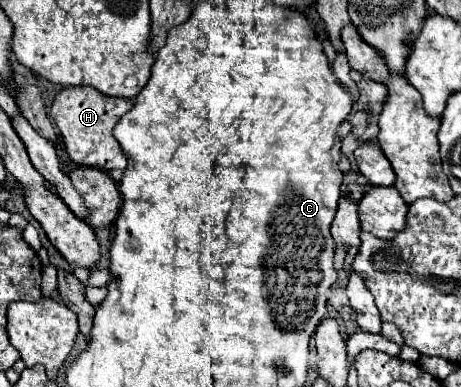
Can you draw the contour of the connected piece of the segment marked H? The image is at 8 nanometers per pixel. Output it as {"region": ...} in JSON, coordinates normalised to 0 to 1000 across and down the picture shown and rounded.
{"region":[[[141,225],[115,261],[106,297],[132,339],[132,359],[145,380],[145,401],[180,432],[206,432],[223,442],[271,437],[275,411],[262,390],[262,375],[245,354],[249,318],[289,276],[280,256],[232,251],[202,225]]]}

